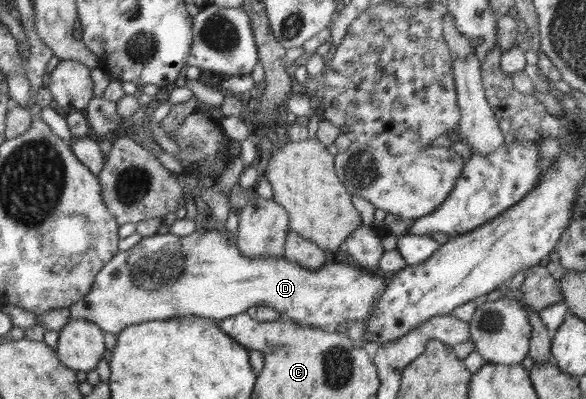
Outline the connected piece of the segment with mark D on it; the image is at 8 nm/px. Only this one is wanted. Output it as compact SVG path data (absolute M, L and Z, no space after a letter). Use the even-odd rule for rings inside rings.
M163 223L156 234L142 237L135 247L115 254L96 275L89 293L68 307L70 317L90 321L103 331L117 335L128 325L146 321L183 316L199 316L205 320L218 321L246 312L255 306L265 306L276 309L280 315L288 315L294 323L307 323L307 326L321 327L333 332L337 325L345 324L346 321L365 323L385 289L386 280L389 280L389 276L381 272L367 272L342 262L310 270L285 257L244 256L236 243L215 229L199 228L183 237L169 232L170 228Z

